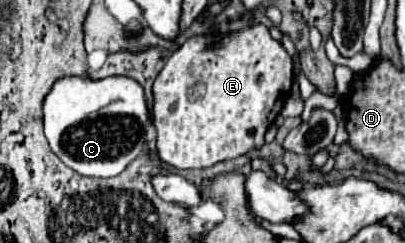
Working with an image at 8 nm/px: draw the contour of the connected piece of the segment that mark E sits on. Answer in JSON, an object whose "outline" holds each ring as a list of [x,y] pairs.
{"outline":[[[262,23],[234,31],[224,39],[212,41],[212,49],[206,49],[208,43],[210,39],[202,35],[190,37],[186,43],[182,43],[164,59],[164,67],[160,69],[152,87],[152,117],[158,133],[156,153],[160,161],[176,169],[212,167],[218,161],[234,159],[254,149],[260,149],[264,145],[266,129],[280,115],[294,83],[290,55],[286,53],[282,43],[268,33],[268,27]]]}

